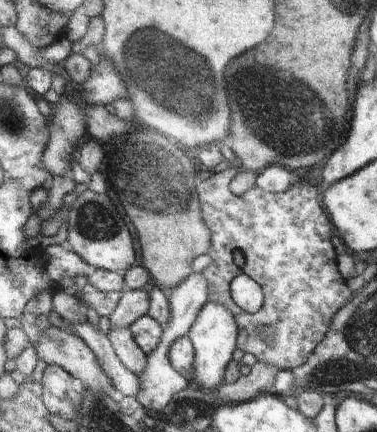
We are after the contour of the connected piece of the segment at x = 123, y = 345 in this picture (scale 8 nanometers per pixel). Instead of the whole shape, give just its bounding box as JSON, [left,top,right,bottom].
[108,328,147,376]

